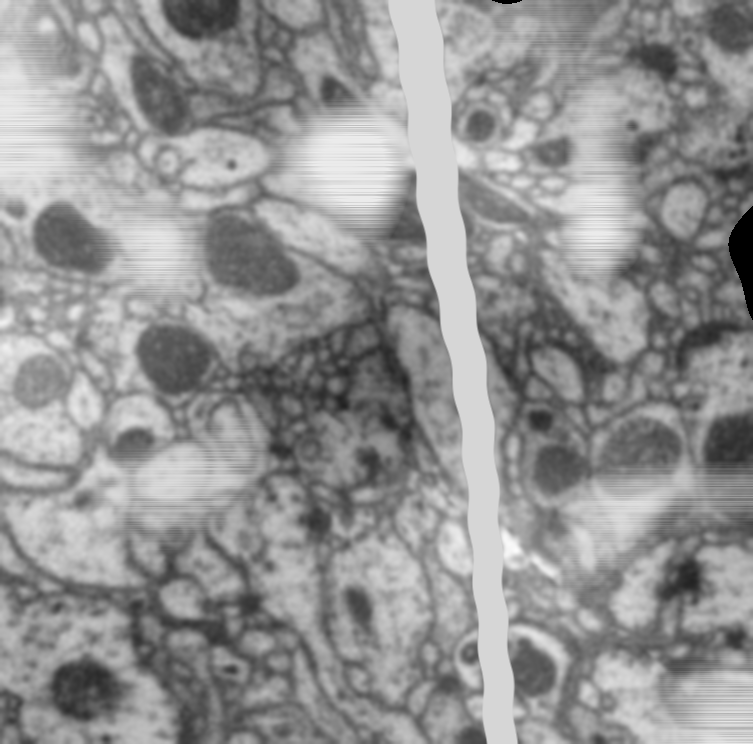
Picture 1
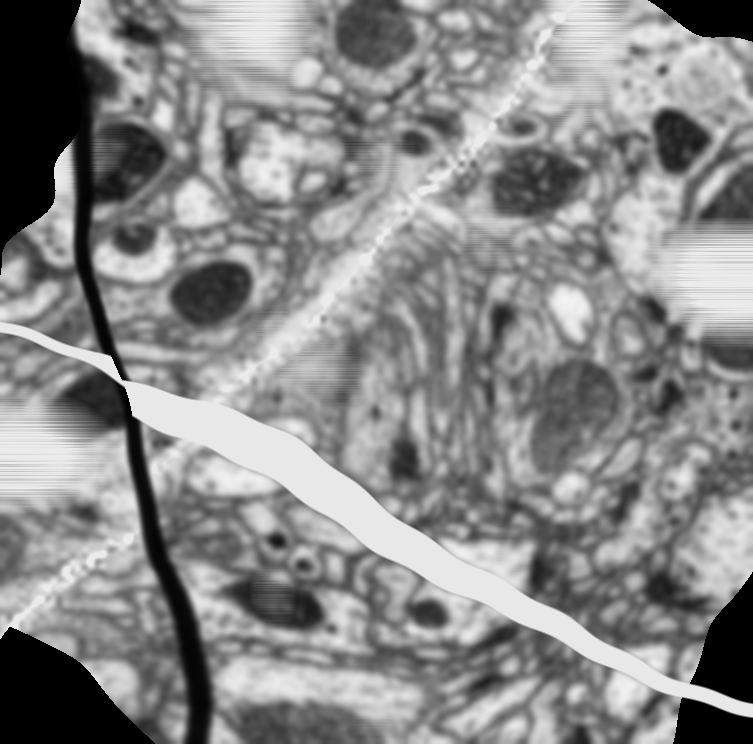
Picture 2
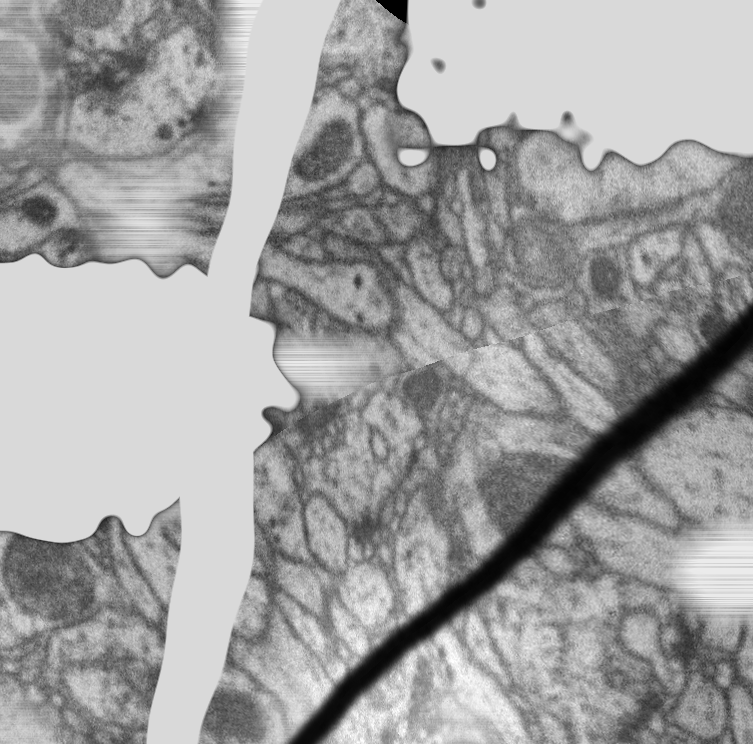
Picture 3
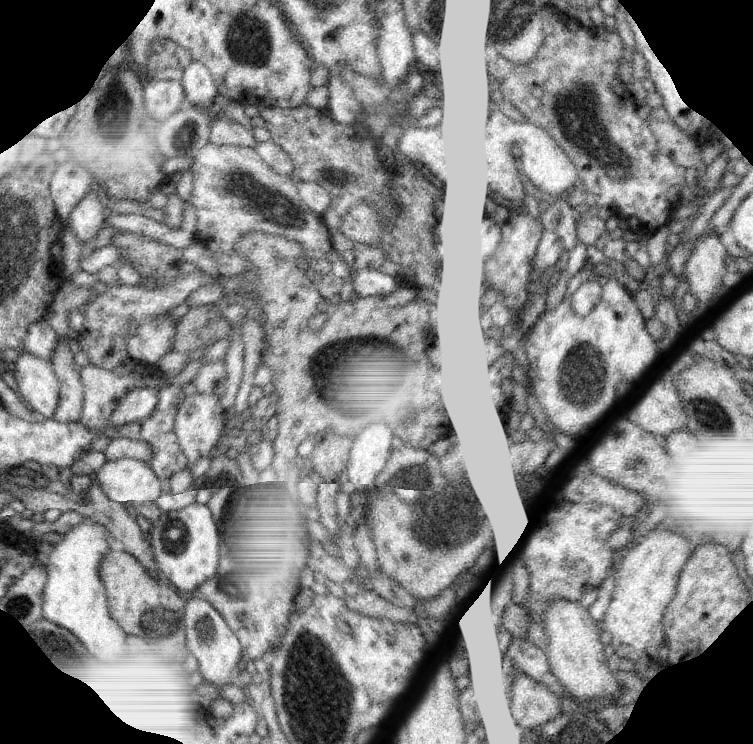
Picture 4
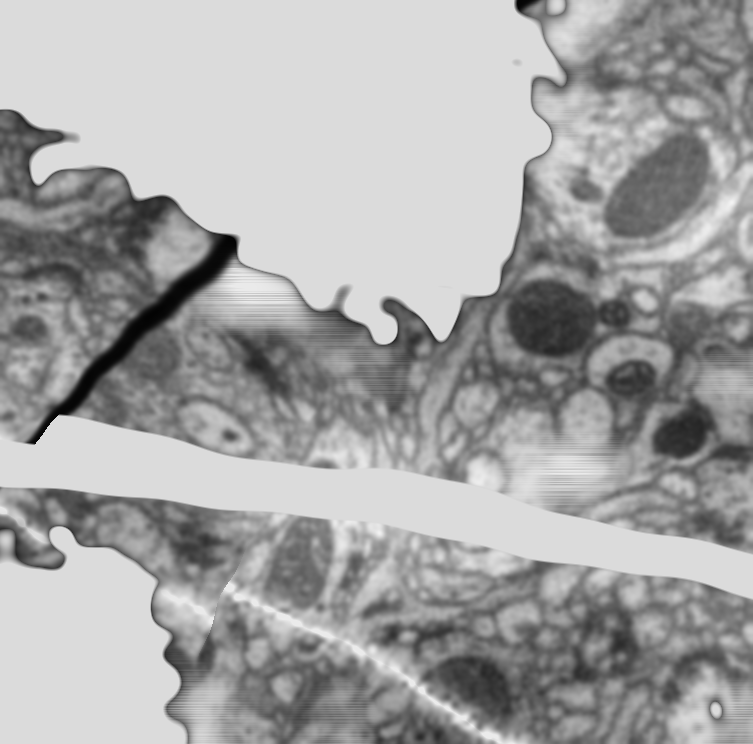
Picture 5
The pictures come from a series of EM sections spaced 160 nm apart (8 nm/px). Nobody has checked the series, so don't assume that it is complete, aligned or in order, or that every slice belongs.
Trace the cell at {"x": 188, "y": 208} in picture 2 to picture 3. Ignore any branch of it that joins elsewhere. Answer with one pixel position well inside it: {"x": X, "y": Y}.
{"x": 327, "y": 537}

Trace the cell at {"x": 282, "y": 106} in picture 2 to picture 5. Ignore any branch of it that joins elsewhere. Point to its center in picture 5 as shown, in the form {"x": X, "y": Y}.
{"x": 558, "y": 582}

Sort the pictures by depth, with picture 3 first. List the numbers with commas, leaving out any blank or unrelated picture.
3, 1, 4, 5, 2

